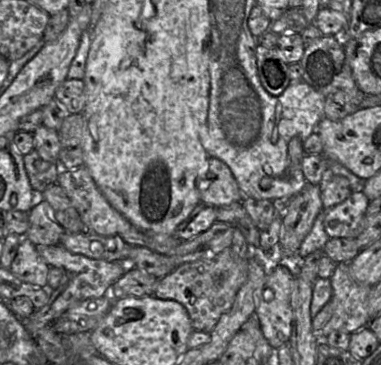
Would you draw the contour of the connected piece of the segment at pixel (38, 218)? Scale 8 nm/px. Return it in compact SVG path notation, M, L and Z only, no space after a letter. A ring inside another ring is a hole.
M35 201L28 212L29 227L22 239L28 239L37 245L58 245L65 229L52 217L46 201Z

